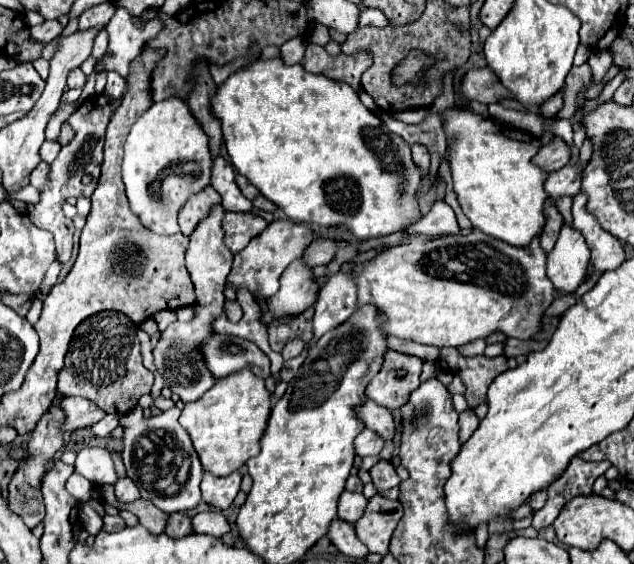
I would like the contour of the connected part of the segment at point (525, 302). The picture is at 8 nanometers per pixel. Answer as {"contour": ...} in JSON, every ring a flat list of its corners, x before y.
{"contour":[[473,230,467,236,459,234,427,242,413,238,409,244,389,248,369,262,355,266,343,264,343,268,353,268,355,272,355,282,359,286,357,306,377,304,387,334,437,348,463,346,477,338,487,338,493,332,503,332,507,338,529,340,541,332,543,312,555,300,555,286,545,274,545,252,537,238,531,242,531,250,501,244,501,240,481,230]]}

